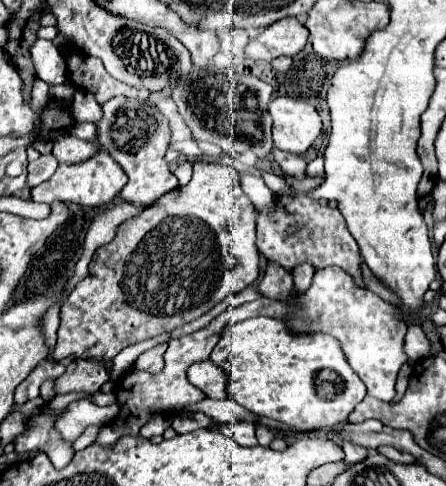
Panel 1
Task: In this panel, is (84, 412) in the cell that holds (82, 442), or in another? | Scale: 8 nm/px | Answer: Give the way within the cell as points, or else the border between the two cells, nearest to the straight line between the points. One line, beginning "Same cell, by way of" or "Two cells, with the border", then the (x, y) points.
Two cells, with the border (73, 443), (80, 437), (80, 434), (82, 434), (82, 432), (84, 432), (84, 430), (88, 428), (88, 426), (99, 423), (107, 423)

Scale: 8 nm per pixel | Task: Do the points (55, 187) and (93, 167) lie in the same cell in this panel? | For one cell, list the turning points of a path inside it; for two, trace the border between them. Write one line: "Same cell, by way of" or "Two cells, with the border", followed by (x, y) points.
Same cell, by way of (80, 190)

